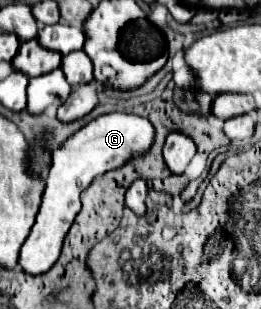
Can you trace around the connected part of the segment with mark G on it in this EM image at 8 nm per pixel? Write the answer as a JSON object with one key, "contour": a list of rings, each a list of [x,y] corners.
{"contour":[[[111,112],[91,120],[85,128],[73,134],[61,148],[51,156],[51,170],[47,176],[47,186],[43,192],[43,204],[39,208],[35,226],[25,240],[19,256],[19,264],[25,272],[37,276],[47,272],[59,258],[63,238],[71,228],[73,218],[81,208],[81,192],[99,176],[125,164],[133,154],[143,154],[153,144],[155,130],[147,118],[133,116],[127,112]]]}

